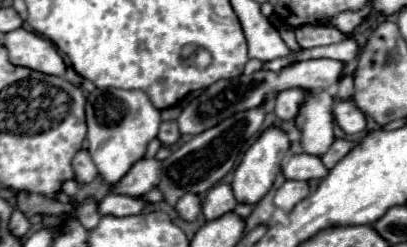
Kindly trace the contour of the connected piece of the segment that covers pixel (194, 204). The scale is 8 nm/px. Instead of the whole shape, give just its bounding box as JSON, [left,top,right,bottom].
[175,194,201,222]

